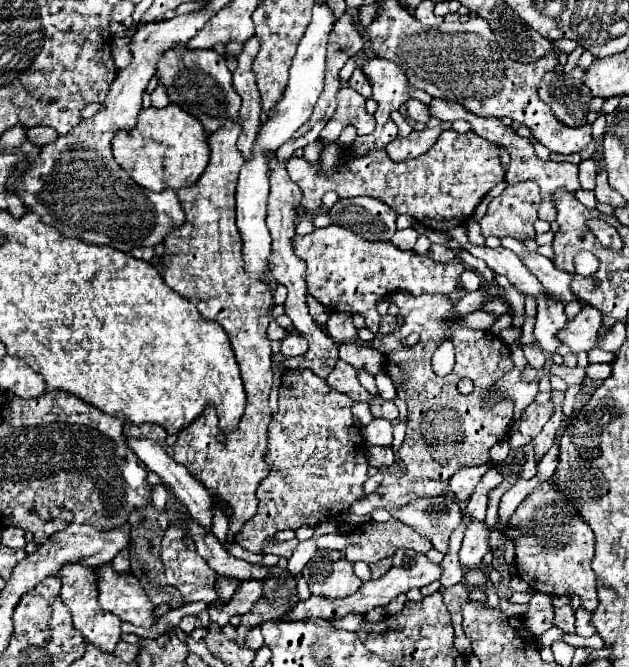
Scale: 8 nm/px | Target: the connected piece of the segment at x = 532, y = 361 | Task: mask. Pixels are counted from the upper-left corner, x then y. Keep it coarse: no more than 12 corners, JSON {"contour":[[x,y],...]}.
{"contour":[[536,343],[524,347],[528,365],[542,369],[546,365],[542,349]]}

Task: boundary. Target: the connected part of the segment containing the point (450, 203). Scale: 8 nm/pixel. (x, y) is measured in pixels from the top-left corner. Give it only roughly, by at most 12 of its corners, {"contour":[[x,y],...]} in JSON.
{"contour":[[442,131],[420,157],[344,153],[316,175],[286,163],[302,209],[326,191],[368,195],[450,231],[504,181],[500,149]]}

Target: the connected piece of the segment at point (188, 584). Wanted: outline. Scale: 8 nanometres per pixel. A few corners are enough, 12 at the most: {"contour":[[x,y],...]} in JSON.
{"contour":[[180,521],[162,539],[166,579],[184,603],[220,605],[216,573]]}

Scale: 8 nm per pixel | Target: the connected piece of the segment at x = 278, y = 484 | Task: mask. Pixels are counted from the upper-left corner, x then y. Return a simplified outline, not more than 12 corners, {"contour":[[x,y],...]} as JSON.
{"contour":[[290,369],[258,511],[236,535],[338,519],[368,479],[348,395]]}

